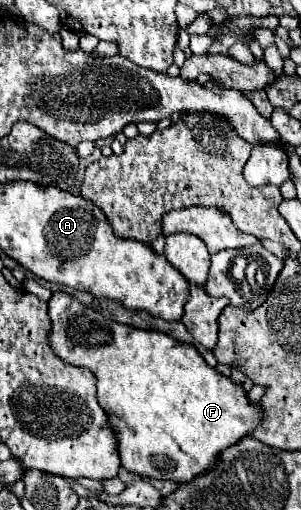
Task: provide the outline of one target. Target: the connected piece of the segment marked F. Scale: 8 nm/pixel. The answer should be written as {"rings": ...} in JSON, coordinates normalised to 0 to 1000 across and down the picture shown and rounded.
{"rings":[[[213,571],[173,575],[159,590],[159,618],[173,625],[166,676],[179,692],[233,716],[292,720],[319,735],[326,790],[359,810],[385,841],[399,904],[432,927],[578,947],[631,943],[671,931],[671,924],[691,924],[751,876],[771,876],[791,861],[837,853],[844,794],[857,790],[824,782],[804,751],[784,751],[698,720],[645,676],[585,669],[545,653],[385,633],[259,594]]]}

